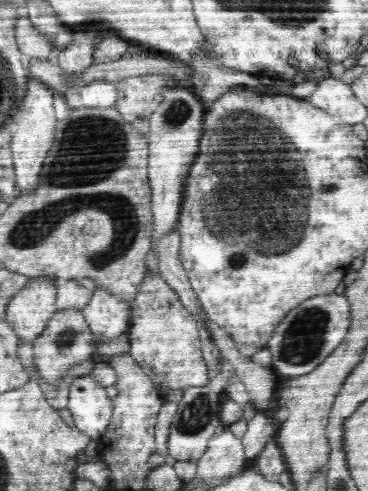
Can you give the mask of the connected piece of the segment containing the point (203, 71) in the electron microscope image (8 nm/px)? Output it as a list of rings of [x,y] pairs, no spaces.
[[[199,56],[190,65],[198,74],[198,99],[203,108],[209,110],[217,99],[229,91],[229,87],[249,86],[251,89],[263,89],[258,76],[246,71],[227,67],[217,56]]]

